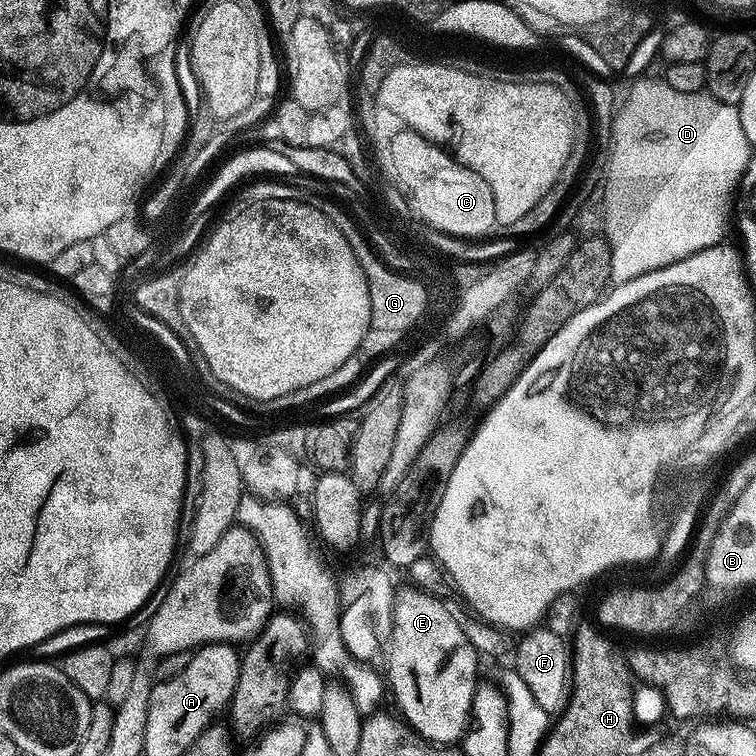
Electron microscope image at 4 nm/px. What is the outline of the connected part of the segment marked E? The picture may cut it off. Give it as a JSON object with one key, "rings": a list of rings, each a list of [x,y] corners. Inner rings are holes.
{"rings":[[[413,586],[407,589],[406,592],[401,591],[395,597],[393,606],[393,628],[386,644],[386,659],[388,658],[386,684],[390,692],[396,695],[396,704],[401,712],[399,715],[403,717],[409,728],[413,728],[430,744],[452,746],[463,737],[470,723],[472,699],[478,687],[478,679],[476,680],[478,653],[467,640],[464,624],[452,617],[451,610],[440,601],[439,595],[430,591],[421,591]]]}

